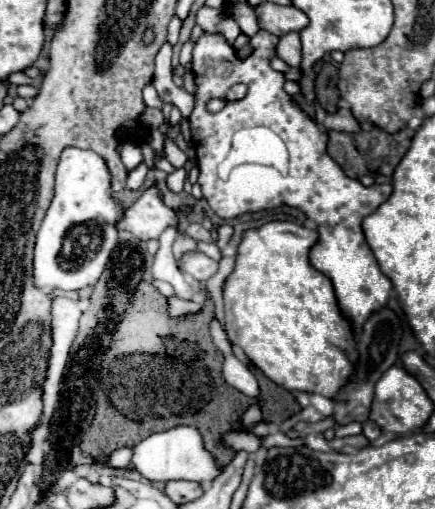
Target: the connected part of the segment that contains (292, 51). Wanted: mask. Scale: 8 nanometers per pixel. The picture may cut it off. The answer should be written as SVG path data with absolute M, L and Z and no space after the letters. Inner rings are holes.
M297 32L285 34L277 44L277 56L281 60L285 60L289 66L299 66L301 64L301 58L303 58L301 50L303 50L303 46L301 46L301 40L299 40Z

